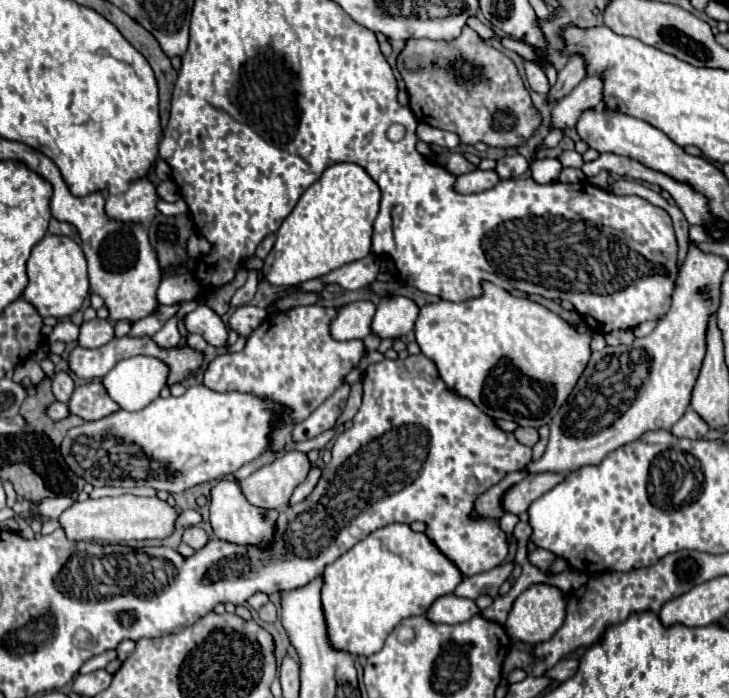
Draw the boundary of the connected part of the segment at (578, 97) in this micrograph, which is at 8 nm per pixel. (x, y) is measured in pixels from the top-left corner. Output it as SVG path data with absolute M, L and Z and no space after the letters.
M585 77L567 97L557 101L551 109L551 129L575 127L579 117L589 109L601 109L603 83L599 77Z

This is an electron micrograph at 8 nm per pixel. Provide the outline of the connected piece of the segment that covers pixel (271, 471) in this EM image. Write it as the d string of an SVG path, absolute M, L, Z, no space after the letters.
M289 451L239 481L239 487L249 503L263 509L283 509L293 489L305 481L309 469L311 463L305 453Z

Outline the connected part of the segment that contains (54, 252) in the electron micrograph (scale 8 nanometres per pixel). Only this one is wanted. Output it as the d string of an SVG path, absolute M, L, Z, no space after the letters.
M45 235L31 251L27 261L29 285L23 291L23 299L31 303L41 317L69 317L77 313L89 295L89 279L87 279L87 261L81 255L81 247L71 237L61 235Z

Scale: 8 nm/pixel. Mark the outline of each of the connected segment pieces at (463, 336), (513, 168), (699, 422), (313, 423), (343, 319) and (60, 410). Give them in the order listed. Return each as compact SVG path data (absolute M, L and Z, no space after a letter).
M483 283L483 295L463 303L429 303L421 307L415 323L415 337L421 353L431 359L443 383L459 397L473 401L493 419L515 421L519 427L539 429L547 425L581 377L591 349L591 333L577 333L573 325L563 321L539 303L509 295L491 283Z
M511 155L511 157L501 157L497 161L497 175L501 179L511 179L511 177L521 177L529 169L529 161L523 155Z
M687 409L687 413L671 429L671 433L675 433L677 437L687 437L687 439L701 439L707 435L707 431L709 425L693 409Z
M341 385L329 399L325 399L305 421L301 421L299 425L295 425L293 429L293 441L305 441L305 439L313 439L319 433L331 429L337 421L337 417L341 415L345 403L349 397L349 385Z
M355 301L339 309L337 319L331 323L331 335L337 341L363 339L371 333L371 321L377 305L373 301Z
M53 401L53 403L45 409L45 413L47 413L47 417L51 417L53 421L59 421L59 419L65 419L65 417L69 415L69 407L67 407L65 403L61 403L61 401Z

